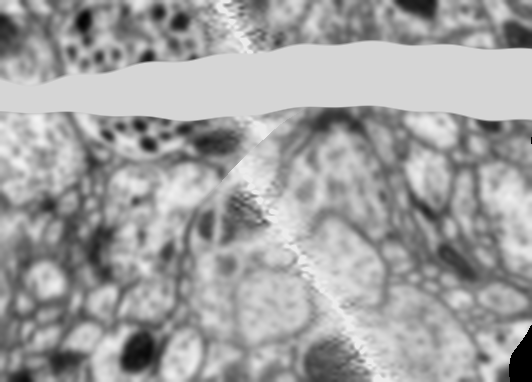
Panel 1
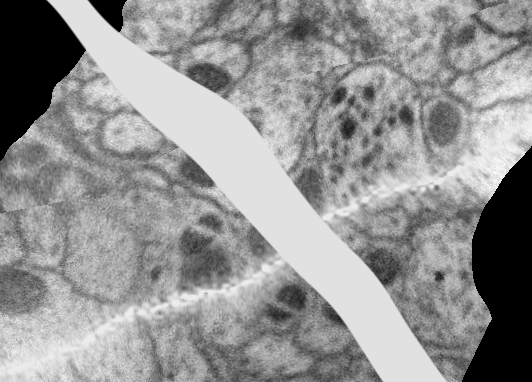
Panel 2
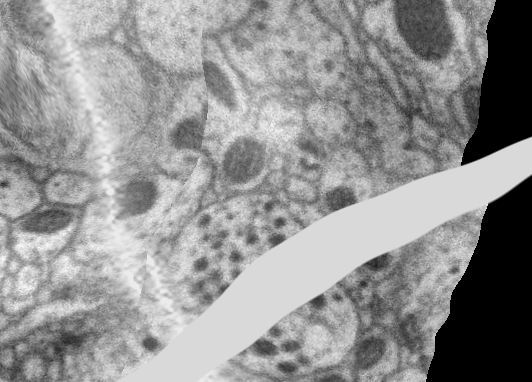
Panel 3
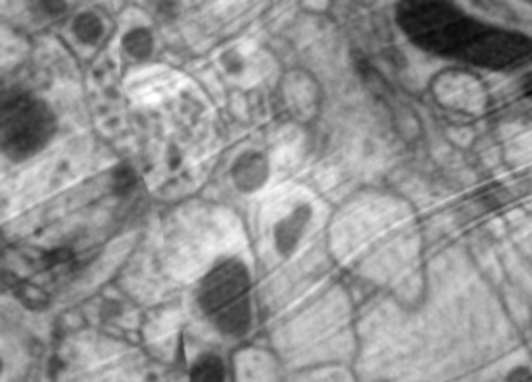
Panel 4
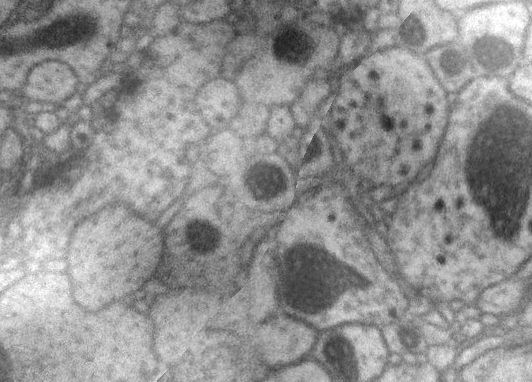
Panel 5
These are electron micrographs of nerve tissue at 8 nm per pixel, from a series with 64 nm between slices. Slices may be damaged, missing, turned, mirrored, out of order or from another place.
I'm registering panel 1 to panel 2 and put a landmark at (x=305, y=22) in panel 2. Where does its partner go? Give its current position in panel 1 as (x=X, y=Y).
(x=90, y=248)

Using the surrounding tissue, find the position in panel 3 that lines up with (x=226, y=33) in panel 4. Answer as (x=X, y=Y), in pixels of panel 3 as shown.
(x=404, y=266)

